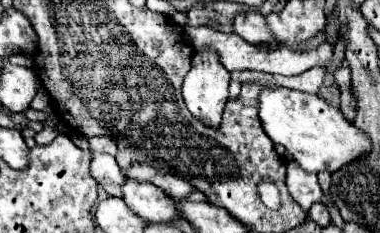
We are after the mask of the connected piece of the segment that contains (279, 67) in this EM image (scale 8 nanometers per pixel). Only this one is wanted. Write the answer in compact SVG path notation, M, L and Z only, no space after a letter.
M185 27L185 35L189 37L189 43L199 49L199 47L205 47L205 49L213 49L219 53L219 59L221 63L225 65L227 71L263 71L263 73L275 73L275 75L299 75L311 67L327 67L331 63L331 55L333 55L333 49L329 43L323 43L321 47L313 49L313 51L305 51L305 53L295 53L291 51L289 47L279 47L279 49L267 49L267 47L257 47L257 45L251 45L247 43L245 39L241 39L239 35L227 35L227 33L219 33L215 29L209 29L209 27Z

